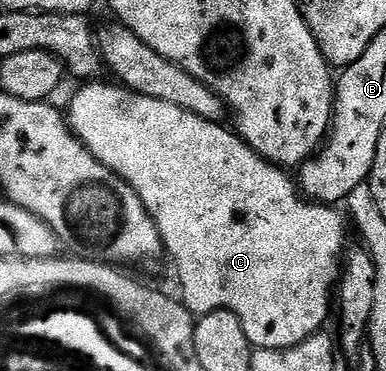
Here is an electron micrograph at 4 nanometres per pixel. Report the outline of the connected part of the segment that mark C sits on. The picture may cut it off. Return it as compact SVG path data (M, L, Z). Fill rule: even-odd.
M83 83L79 87L82 89L71 98L70 112L68 108L70 131L103 166L126 180L132 186L132 190L136 190L140 202L144 202L148 214L156 222L156 230L162 239L165 255L167 257L170 255L174 259L174 272L178 275L178 288L182 291L180 299L186 305L186 309L194 313L195 317L206 316L209 312L236 314L236 318L240 318L240 326L244 326L244 334L248 334L248 342L255 349L291 348L304 342L315 332L323 331L325 324L322 323L332 316L332 297L340 279L346 224L348 228L347 217L337 207L307 200L299 192L295 177L287 169L277 164L269 164L264 158L260 158L260 154L251 150L229 127L214 124L196 114L188 114L188 110L180 110L180 106L171 106L168 102L156 102L156 98L142 96L117 83L98 83Z

